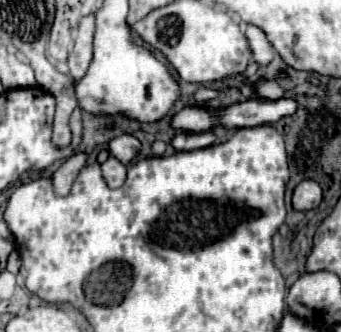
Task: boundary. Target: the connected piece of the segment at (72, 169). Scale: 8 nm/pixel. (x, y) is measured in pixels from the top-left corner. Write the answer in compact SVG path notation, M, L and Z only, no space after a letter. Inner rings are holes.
M78 153L78 155L70 157L64 165L60 165L52 173L52 185L54 185L54 191L58 195L70 193L70 189L74 185L74 177L76 177L76 173L80 173L80 169L84 167L84 163L86 163L86 155L84 153Z

